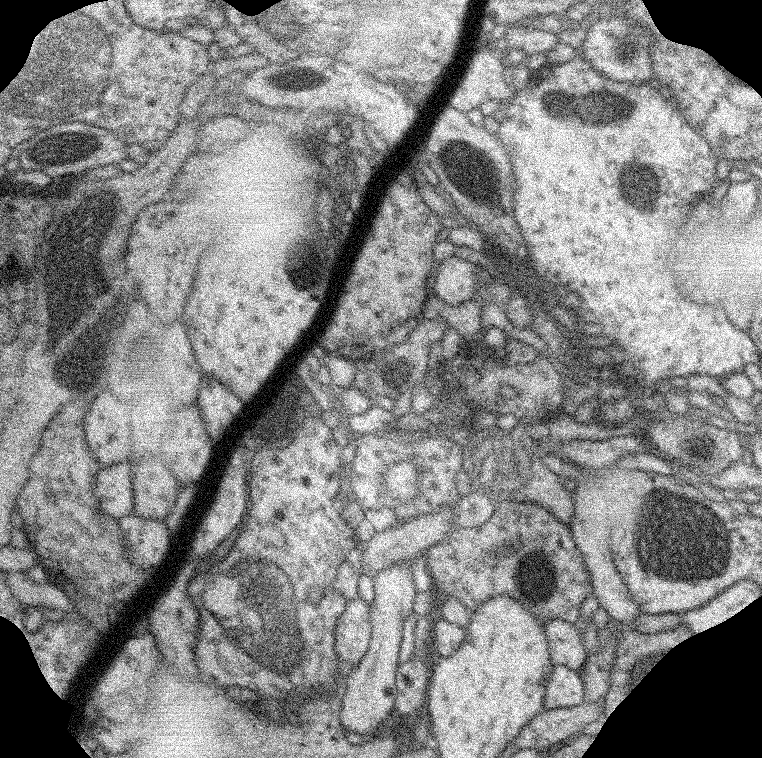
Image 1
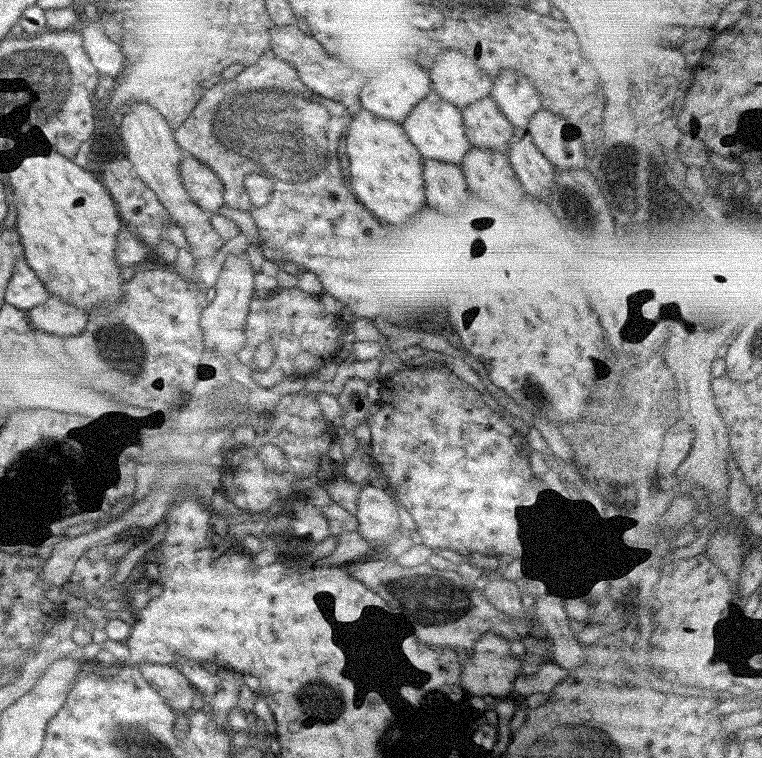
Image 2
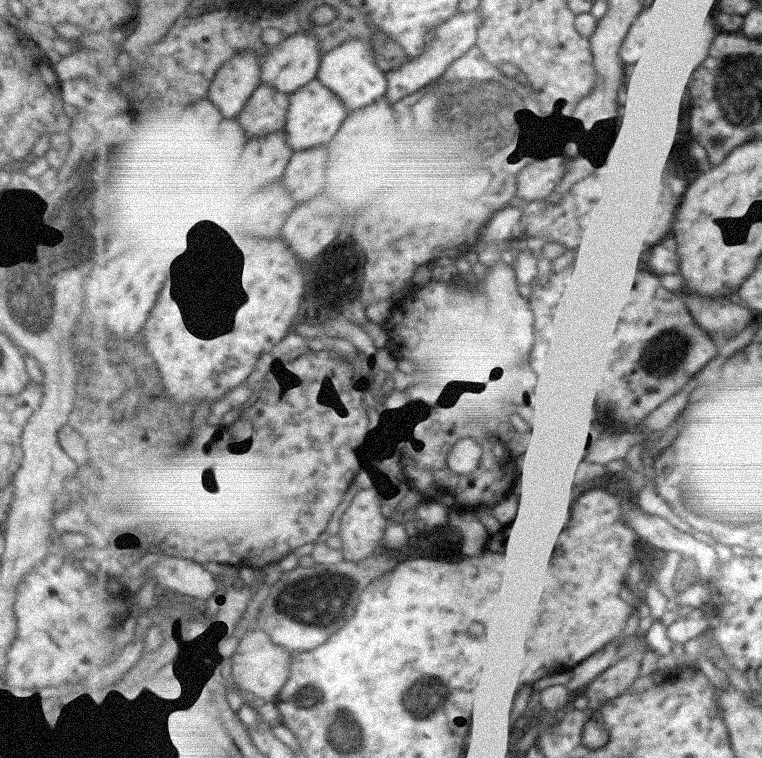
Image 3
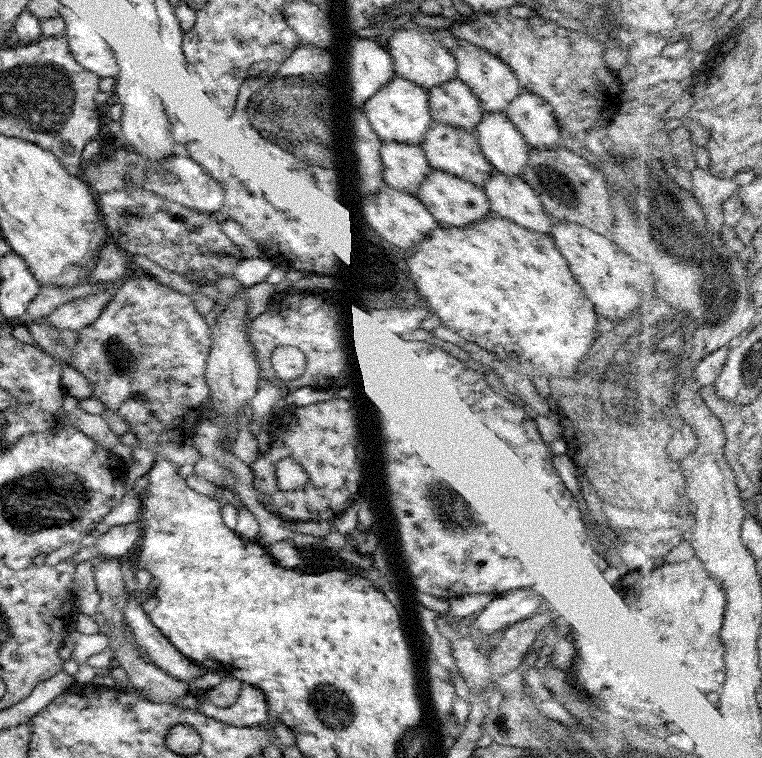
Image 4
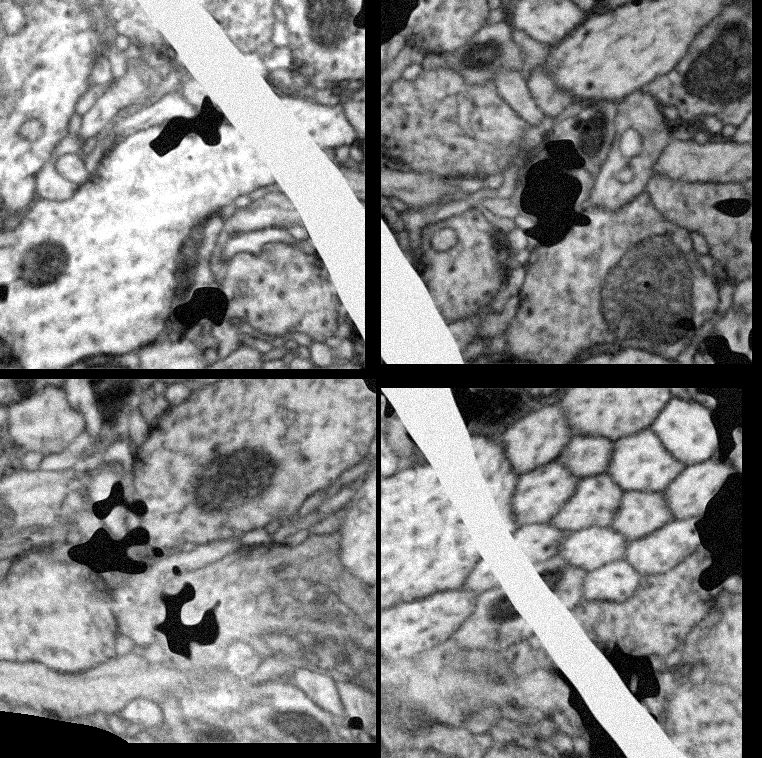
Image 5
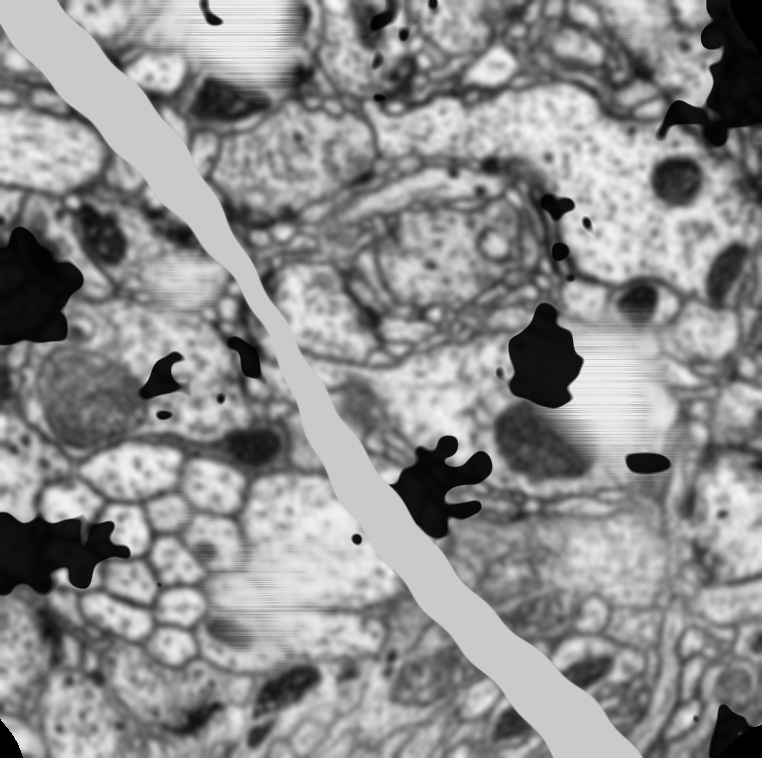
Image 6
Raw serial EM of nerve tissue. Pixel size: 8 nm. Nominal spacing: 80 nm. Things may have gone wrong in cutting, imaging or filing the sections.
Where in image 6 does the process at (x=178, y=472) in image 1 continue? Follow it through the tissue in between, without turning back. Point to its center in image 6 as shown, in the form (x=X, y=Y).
(x=172, y=561)

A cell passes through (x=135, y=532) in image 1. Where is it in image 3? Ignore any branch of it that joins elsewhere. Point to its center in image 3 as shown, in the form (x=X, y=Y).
(x=298, y=61)

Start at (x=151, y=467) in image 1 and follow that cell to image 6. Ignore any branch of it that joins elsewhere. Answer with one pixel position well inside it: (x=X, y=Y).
(x=135, y=579)

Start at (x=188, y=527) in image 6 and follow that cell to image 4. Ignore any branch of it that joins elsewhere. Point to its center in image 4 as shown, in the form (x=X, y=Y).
(x=453, y=202)

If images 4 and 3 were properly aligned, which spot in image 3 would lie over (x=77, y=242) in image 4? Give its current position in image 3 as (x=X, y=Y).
(x=706, y=236)

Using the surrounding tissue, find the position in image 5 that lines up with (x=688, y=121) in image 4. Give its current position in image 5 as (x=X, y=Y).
(x=544, y=742)

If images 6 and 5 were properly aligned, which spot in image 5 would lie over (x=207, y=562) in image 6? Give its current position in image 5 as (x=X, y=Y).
(x=564, y=507)

